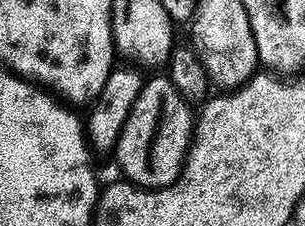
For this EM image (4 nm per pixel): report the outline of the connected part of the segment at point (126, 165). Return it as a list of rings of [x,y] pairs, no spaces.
[[[166,75],[155,76],[144,83],[129,118],[119,135],[113,153],[119,159],[119,168],[130,183],[148,190],[158,190],[169,186],[183,170],[187,150],[193,143],[196,113],[192,105],[179,92],[177,86]]]

